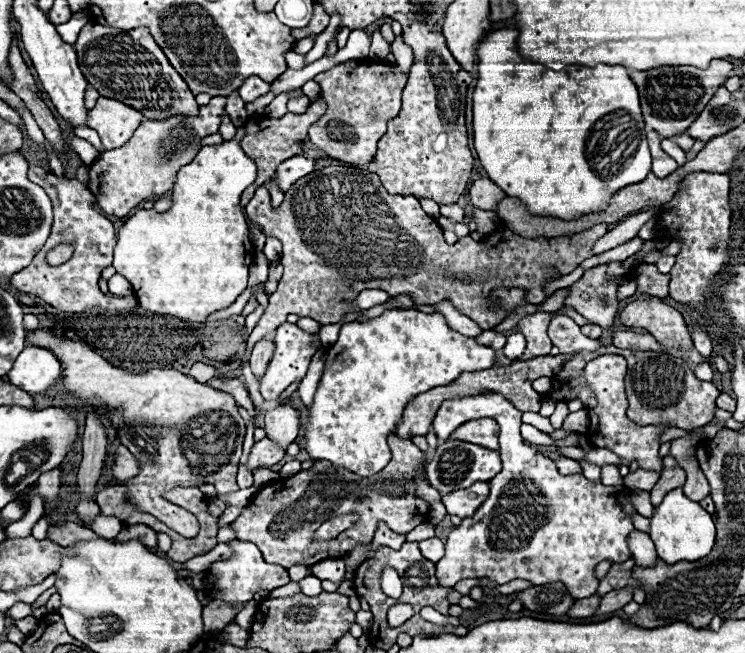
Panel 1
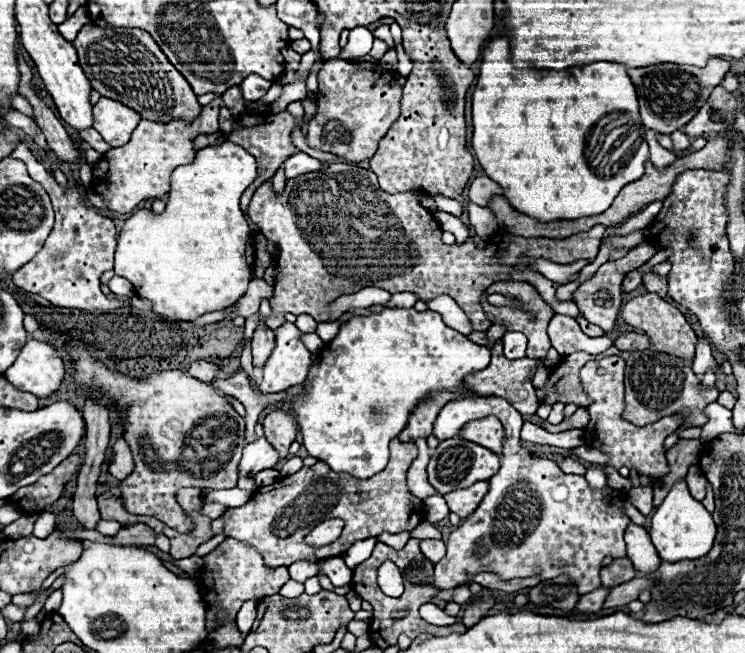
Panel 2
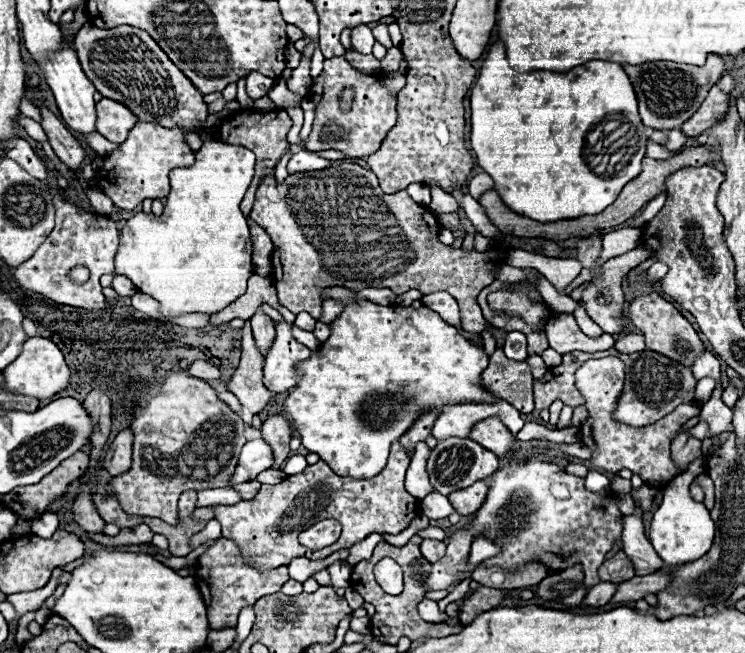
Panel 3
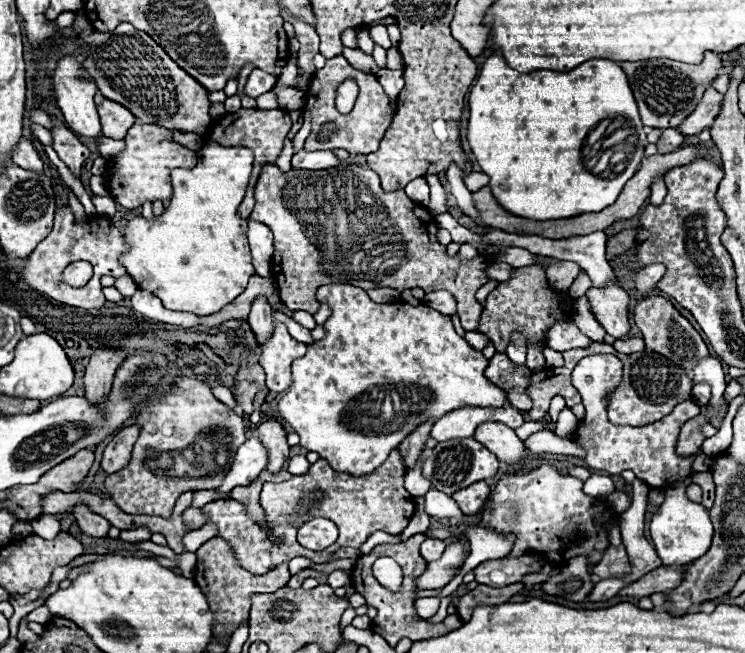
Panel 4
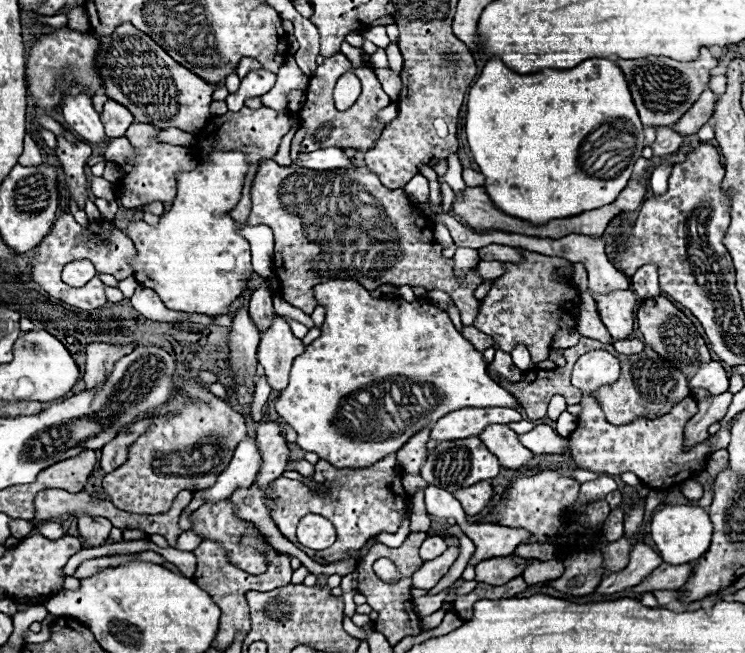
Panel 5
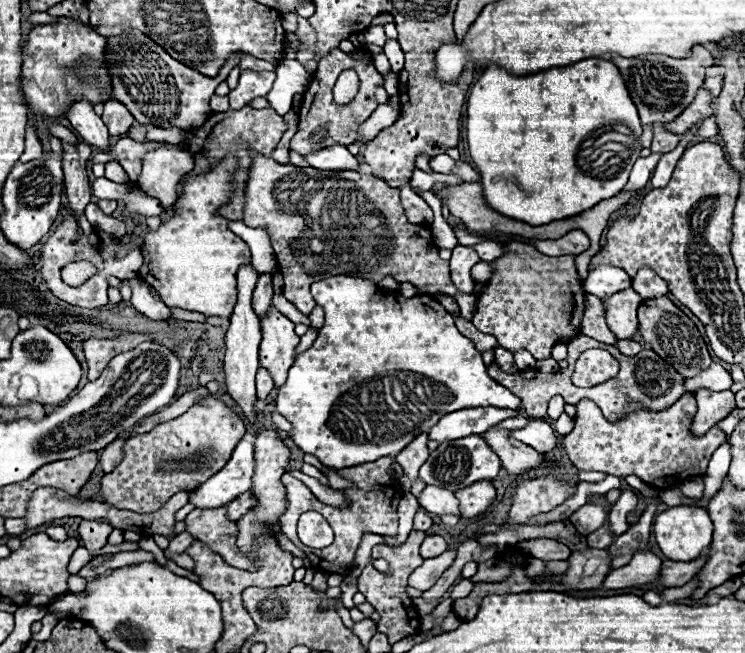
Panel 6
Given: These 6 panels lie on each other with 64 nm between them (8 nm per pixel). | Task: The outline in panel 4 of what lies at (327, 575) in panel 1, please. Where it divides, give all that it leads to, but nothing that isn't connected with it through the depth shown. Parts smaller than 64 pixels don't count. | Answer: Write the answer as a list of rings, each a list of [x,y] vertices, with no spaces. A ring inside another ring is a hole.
[[[336,570],[328,575],[327,584],[333,589],[345,586],[350,579],[350,575],[341,570]]]

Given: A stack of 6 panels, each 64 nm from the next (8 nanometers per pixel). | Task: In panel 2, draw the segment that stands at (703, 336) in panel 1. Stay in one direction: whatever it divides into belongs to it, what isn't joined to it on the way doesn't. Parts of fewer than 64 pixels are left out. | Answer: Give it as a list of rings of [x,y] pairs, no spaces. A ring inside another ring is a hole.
[[[700,340],[696,346],[696,358],[692,364],[692,370],[696,372],[696,376],[702,376],[706,370],[716,370],[718,362],[712,356],[712,348],[706,340]]]

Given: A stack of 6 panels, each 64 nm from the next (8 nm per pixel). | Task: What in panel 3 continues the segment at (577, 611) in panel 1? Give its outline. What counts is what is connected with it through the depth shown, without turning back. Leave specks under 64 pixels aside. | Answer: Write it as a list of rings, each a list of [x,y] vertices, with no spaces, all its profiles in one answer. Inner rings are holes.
[[[598,582],[594,588],[588,590],[586,598],[584,598],[584,604],[588,606],[604,606],[616,592],[618,584],[614,582]]]

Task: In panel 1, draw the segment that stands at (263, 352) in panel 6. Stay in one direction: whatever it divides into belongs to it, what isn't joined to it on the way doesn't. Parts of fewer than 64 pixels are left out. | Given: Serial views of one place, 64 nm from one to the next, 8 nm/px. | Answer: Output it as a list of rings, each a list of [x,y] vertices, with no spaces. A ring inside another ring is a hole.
[[[284,322],[276,330],[274,344],[274,356],[260,380],[260,392],[264,400],[276,400],[292,382],[302,380],[306,376],[310,358],[316,352],[312,346],[312,334],[290,322]]]

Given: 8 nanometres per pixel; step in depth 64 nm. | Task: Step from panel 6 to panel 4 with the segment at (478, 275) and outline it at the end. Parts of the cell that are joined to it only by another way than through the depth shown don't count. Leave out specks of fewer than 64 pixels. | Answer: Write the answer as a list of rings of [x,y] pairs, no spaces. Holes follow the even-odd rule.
[[[492,262],[486,268],[486,276],[496,282],[506,282],[510,278],[510,274],[512,274],[512,266],[506,262]]]

